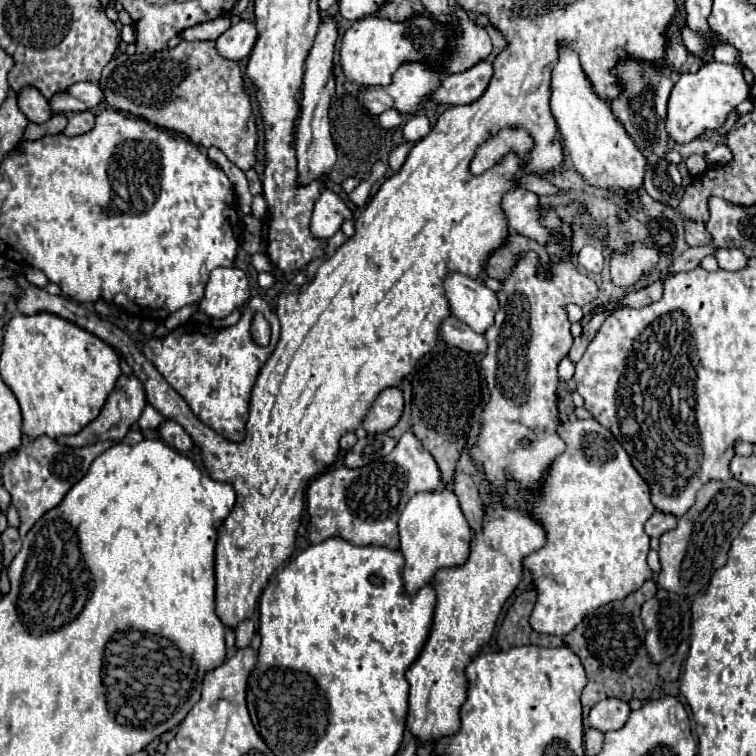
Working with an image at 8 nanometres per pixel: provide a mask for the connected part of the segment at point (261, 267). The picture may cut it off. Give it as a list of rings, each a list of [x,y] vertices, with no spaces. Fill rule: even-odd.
[[[255,253],[251,255],[251,265],[257,269],[257,271],[267,271],[267,273],[273,273],[275,267],[271,265],[269,257],[265,253]]]

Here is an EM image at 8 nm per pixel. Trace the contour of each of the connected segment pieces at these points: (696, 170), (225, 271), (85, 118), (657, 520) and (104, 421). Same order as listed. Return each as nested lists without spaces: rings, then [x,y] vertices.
[[[691,155],[685,163],[687,163],[689,173],[694,177],[702,175],[707,169],[707,164],[704,158],[700,155]]]
[[[217,267],[211,271],[205,285],[205,297],[199,303],[199,311],[209,317],[227,317],[233,309],[243,307],[249,301],[249,281],[239,267]]]
[[[81,111],[71,115],[67,129],[63,131],[65,135],[83,135],[87,131],[91,131],[95,125],[95,115],[91,111]]]
[[[655,511],[645,523],[645,533],[649,537],[661,537],[663,533],[671,531],[675,525],[677,525],[677,517],[661,513],[661,511]]]
[[[121,375],[115,383],[115,389],[109,393],[105,407],[101,409],[99,417],[95,421],[91,421],[87,427],[83,427],[79,433],[75,435],[63,435],[57,441],[63,445],[71,445],[71,447],[83,447],[83,445],[91,445],[97,441],[105,441],[105,439],[113,439],[119,441],[125,437],[125,433],[129,431],[129,427],[139,419],[139,415],[143,413],[143,407],[147,405],[145,399],[145,389],[143,383],[135,377],[135,375]]]

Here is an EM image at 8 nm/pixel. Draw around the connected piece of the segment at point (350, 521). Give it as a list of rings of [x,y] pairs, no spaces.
[[[407,431],[385,457],[383,467],[371,469],[365,475],[361,469],[337,467],[315,477],[307,489],[307,509],[311,517],[309,541],[317,545],[327,537],[347,537],[353,545],[387,545],[387,549],[399,549],[397,519],[407,501],[415,493],[437,491],[441,485],[441,473],[421,445],[421,441]]]

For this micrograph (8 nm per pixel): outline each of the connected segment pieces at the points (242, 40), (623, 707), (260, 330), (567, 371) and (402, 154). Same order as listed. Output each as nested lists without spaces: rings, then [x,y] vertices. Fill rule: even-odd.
[[[239,21],[237,25],[231,25],[217,41],[217,53],[225,59],[245,59],[249,57],[253,45],[257,41],[257,29],[253,21]]]
[[[603,699],[589,711],[587,721],[589,721],[589,727],[607,733],[607,731],[613,731],[613,729],[621,729],[625,725],[629,713],[631,713],[631,709],[625,701]]]
[[[257,313],[255,319],[253,319],[251,335],[253,335],[253,339],[255,339],[259,345],[267,345],[267,343],[269,343],[269,335],[271,335],[271,331],[269,331],[269,323],[265,321],[265,317],[263,317],[261,313]]]
[[[563,357],[559,363],[559,379],[561,381],[569,381],[575,373],[575,365],[569,361],[569,357]]]
[[[403,143],[403,145],[399,145],[397,149],[393,149],[393,153],[389,155],[389,167],[391,167],[393,171],[399,171],[399,169],[401,169],[401,165],[405,163],[411,147],[413,147],[413,143]]]

